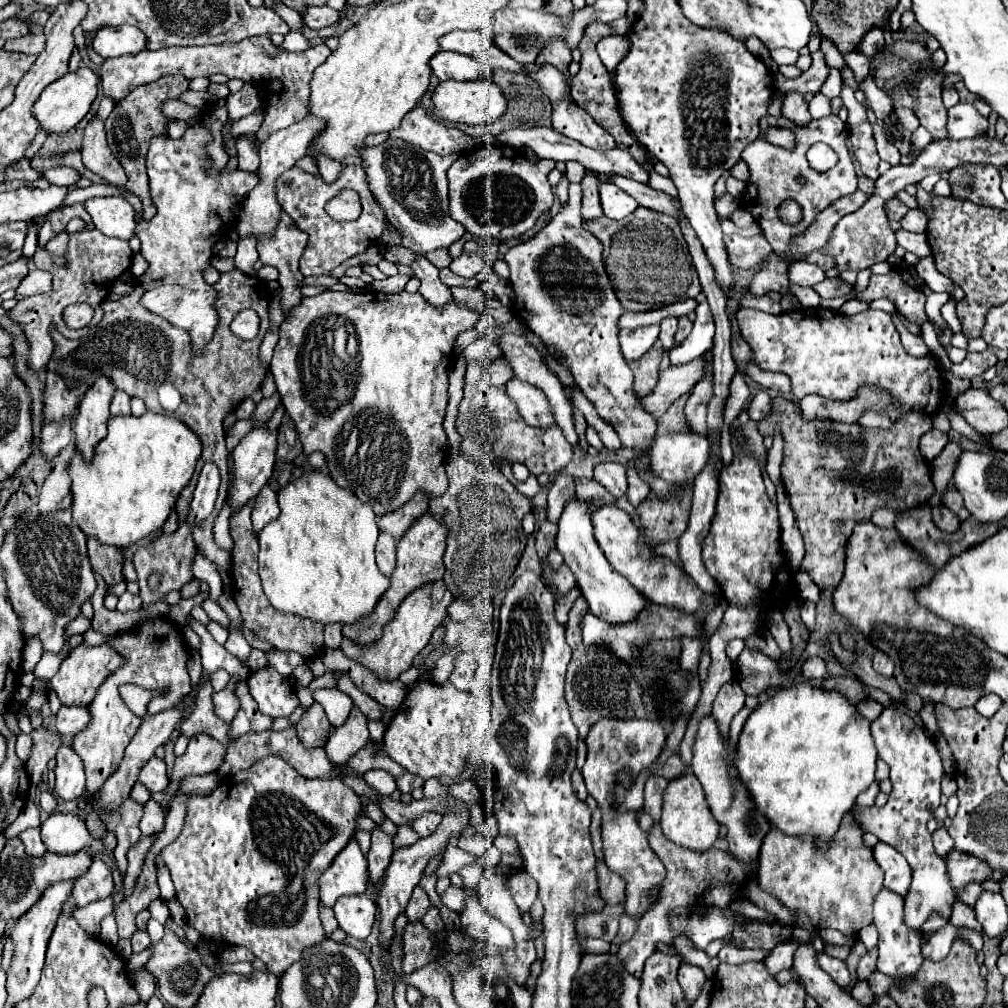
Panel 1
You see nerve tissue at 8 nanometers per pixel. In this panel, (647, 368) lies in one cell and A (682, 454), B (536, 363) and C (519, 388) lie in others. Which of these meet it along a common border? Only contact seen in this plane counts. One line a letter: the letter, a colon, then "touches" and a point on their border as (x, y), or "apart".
A: apart
B: apart
C: apart

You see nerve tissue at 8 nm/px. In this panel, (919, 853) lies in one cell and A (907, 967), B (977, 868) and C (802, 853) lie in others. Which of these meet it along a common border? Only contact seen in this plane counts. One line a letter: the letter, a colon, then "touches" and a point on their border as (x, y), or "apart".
A: touches (904, 919)
B: touches (949, 878)
C: touches (857, 822)

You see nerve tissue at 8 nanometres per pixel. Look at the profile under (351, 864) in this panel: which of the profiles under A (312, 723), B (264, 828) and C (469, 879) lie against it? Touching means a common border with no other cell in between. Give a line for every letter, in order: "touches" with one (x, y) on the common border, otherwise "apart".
A: apart
B: touches (335, 856)
C: apart

